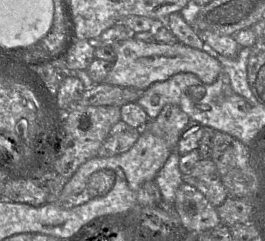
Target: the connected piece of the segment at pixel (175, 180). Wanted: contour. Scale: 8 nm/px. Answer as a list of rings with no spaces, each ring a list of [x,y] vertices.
[[[172,150],[170,156],[154,179],[162,196],[164,214],[168,218],[170,210],[173,209],[176,191],[183,183],[183,174],[179,169],[180,157],[181,155],[177,150]]]

